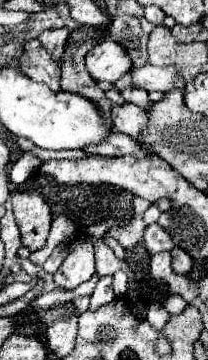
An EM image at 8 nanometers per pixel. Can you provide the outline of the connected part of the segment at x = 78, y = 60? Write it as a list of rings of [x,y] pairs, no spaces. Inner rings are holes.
[[[88,42],[82,46],[70,46],[68,48],[72,56],[62,64],[60,86],[66,92],[74,92],[74,94],[80,94],[80,96],[92,100],[96,104],[96,108],[100,110],[106,128],[110,128],[112,126],[112,120],[110,120],[112,102],[104,96],[104,92],[98,88],[98,84],[92,80],[92,76],[88,74],[86,66],[84,66],[84,56],[94,44],[98,44],[98,42]]]

